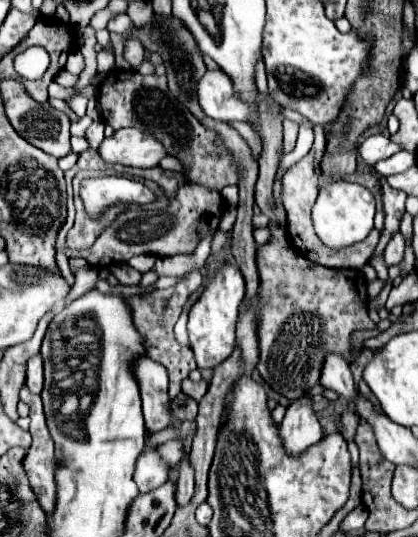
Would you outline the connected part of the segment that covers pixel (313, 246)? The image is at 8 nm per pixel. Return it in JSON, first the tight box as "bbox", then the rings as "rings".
{"bbox":[283,127,379,269],"rings":[[[315,127],[315,143],[311,147],[311,151],[301,159],[297,161],[285,175],[283,175],[283,205],[285,205],[285,211],[287,211],[287,235],[291,237],[291,245],[297,253],[301,253],[303,257],[323,265],[323,267],[331,267],[331,269],[339,269],[339,267],[345,267],[345,269],[361,269],[369,257],[373,255],[377,243],[379,243],[379,231],[373,229],[369,233],[367,239],[358,242],[350,247],[344,249],[329,249],[327,245],[323,245],[317,237],[317,233],[313,231],[313,225],[311,225],[311,207],[313,207],[313,201],[317,199],[317,193],[319,193],[319,177],[321,177],[321,159],[323,159],[323,153],[325,153],[325,133],[323,133],[323,127]]]}

